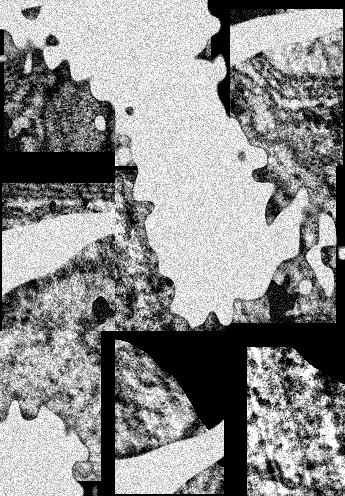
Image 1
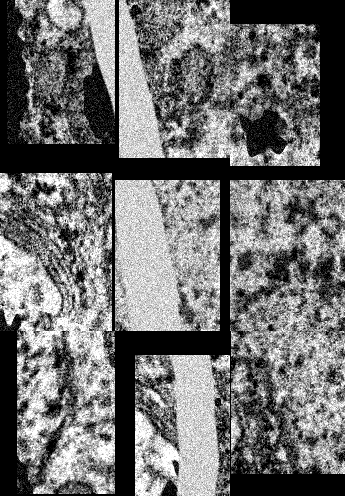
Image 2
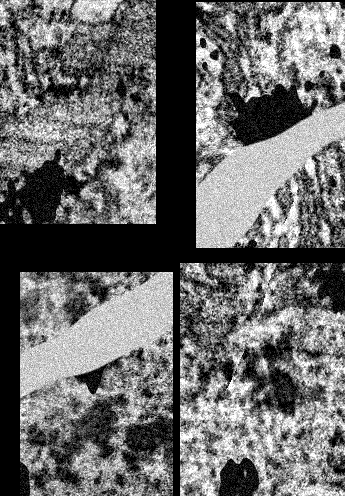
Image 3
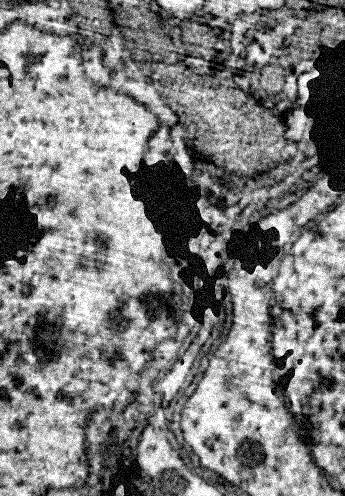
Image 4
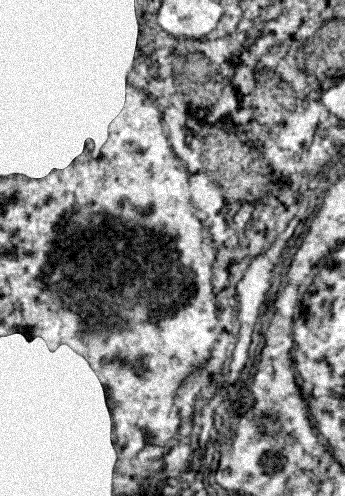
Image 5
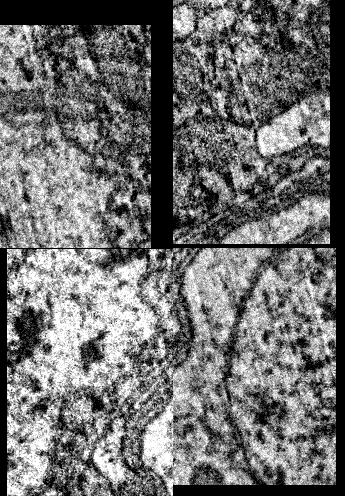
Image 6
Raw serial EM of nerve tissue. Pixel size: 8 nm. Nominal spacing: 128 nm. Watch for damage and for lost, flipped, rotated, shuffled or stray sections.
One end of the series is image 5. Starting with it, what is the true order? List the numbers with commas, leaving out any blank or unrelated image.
5, 3, 4, 1, 6, 2

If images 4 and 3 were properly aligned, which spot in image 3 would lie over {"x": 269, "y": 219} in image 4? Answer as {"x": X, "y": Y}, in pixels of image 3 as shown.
{"x": 210, "y": 26}

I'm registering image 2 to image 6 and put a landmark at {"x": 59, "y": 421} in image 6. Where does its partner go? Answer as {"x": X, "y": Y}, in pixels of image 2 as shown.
{"x": 268, "y": 399}

